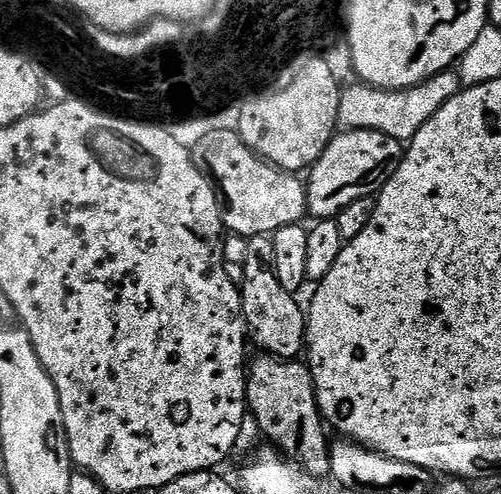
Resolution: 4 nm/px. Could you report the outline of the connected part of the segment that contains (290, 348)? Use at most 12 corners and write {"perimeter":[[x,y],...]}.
{"perimeter":[[257,257],[239,288],[252,344],[300,358],[307,313]]}

